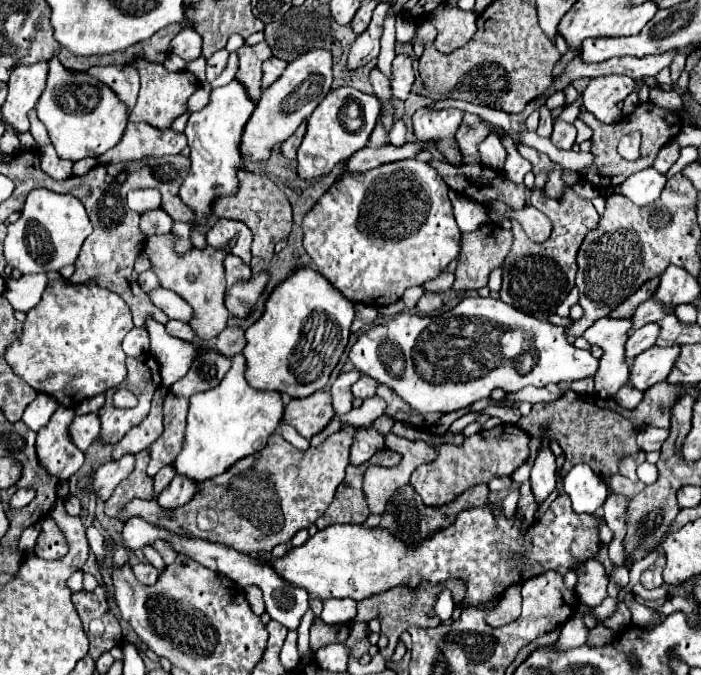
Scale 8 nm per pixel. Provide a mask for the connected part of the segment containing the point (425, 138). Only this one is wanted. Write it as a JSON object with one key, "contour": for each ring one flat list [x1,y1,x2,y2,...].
{"contour":[[418,108,412,116,412,126,418,142,434,142,436,148,446,156,450,164,460,166,460,150,456,144,456,130,462,122,462,110,446,108,446,110,430,110]]}

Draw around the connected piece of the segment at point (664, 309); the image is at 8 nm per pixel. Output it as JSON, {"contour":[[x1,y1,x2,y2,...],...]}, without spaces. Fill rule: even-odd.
{"contour":[[654,296,648,298,646,302,642,302,642,304,636,308,636,312,634,312,634,316,632,316,632,322,634,322,632,332,638,330,638,328,644,326,644,324,662,320,666,314,674,314,674,306,664,306,664,304,660,304]]}

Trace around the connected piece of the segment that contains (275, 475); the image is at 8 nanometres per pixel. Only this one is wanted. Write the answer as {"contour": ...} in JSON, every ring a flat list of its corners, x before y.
{"contour":[[344,426,340,432,328,436,318,448,308,448,306,452,294,448,278,432,274,432,272,438,268,438,268,444,264,446,264,450,260,450,256,456,250,454,248,458,242,458,240,462,232,464,224,474,202,482,200,490,194,494,194,498,188,504,174,510,164,510,158,506,156,500,136,498,128,502,128,506,118,514,118,518,128,520,130,516,142,516,144,520,164,526,166,530,172,530,176,534,190,536,190,538,204,538,210,542,226,544,234,550,242,550,244,554,262,556,270,552,276,544,288,542,298,530,312,526,326,512,338,484,344,480,350,446,356,432,358,432,356,426]]}

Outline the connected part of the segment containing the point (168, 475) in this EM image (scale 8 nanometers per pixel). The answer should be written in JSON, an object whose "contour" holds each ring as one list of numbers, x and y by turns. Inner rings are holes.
{"contour":[[166,464,166,466,154,476,154,490,156,490,156,494,160,494,160,492,170,484,170,480,174,478,174,474,176,474,174,464]]}

